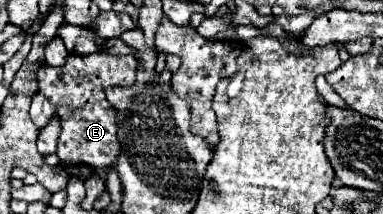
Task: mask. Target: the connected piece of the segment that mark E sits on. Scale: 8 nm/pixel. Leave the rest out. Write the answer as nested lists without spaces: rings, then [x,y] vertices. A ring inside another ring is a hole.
[[[102,51],[90,53],[90,55],[70,55],[70,59],[62,67],[48,67],[42,65],[42,69],[36,73],[38,75],[38,87],[40,91],[32,99],[30,107],[30,117],[36,127],[46,127],[52,117],[60,119],[60,145],[56,155],[64,165],[90,165],[94,169],[106,169],[114,165],[118,153],[120,153],[120,143],[116,139],[116,111],[110,107],[106,101],[104,89],[110,85],[120,85],[120,87],[130,87],[134,85],[136,79],[136,59],[132,55],[108,55]]]

